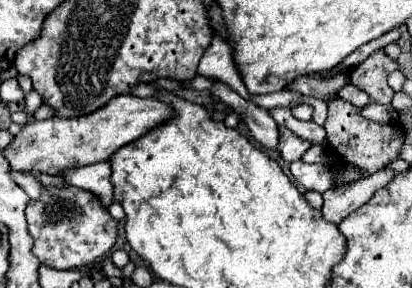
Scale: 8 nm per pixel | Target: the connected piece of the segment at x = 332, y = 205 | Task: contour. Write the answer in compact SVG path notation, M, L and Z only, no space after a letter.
M380 169L376 173L372 173L370 177L352 183L352 185L336 185L332 189L328 189L322 197L324 197L324 205L322 205L322 217L326 221L332 223L340 223L344 217L348 217L352 211L356 211L360 205L364 205L376 189L384 187L390 179L394 177L394 171L390 169Z

